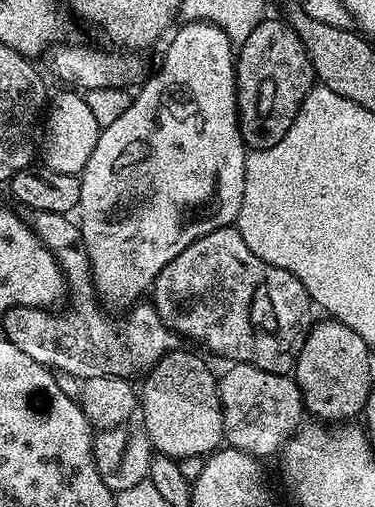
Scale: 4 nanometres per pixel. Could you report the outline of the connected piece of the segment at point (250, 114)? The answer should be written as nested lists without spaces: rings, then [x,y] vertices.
[[[278,20],[260,21],[257,27],[253,27],[253,35],[242,41],[237,49],[235,82],[239,130],[248,150],[268,149],[281,143],[285,131],[293,127],[293,119],[297,119],[299,108],[317,81],[297,31],[293,31],[286,20]]]

